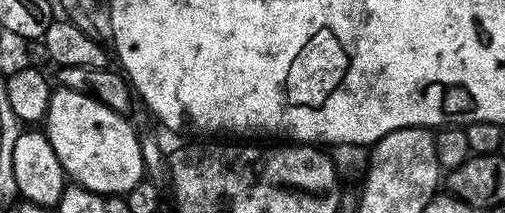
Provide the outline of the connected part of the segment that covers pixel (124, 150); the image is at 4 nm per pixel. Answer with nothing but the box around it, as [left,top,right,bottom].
[42,87,145,194]

